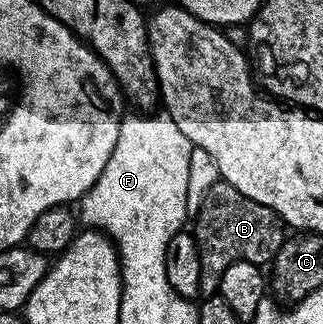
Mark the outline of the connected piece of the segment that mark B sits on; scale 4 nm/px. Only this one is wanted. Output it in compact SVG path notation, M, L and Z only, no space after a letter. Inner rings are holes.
M214 182L205 192L192 226L201 263L200 296L204 298L219 291L222 274L231 264L244 260L261 266L269 265L286 239L285 225L276 212L235 190L229 183Z

